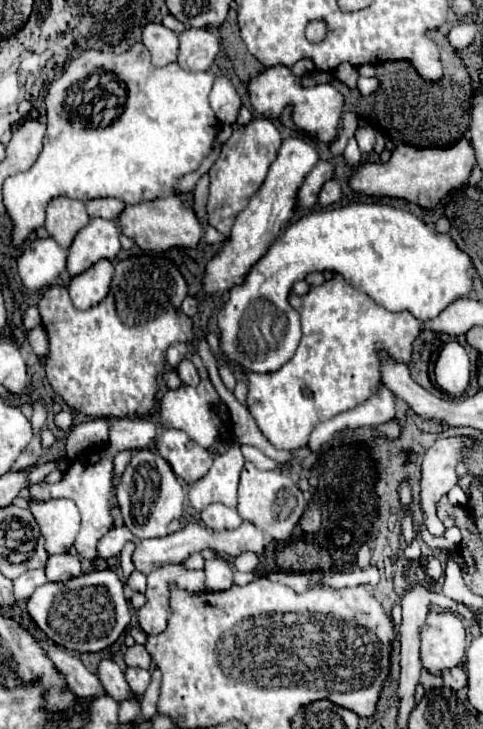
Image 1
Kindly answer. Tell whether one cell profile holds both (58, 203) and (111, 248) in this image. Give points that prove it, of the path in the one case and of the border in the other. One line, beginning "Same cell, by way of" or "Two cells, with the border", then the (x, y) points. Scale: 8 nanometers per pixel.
Two cells, with the border (68, 250), (77, 232), (83, 226), (86, 226), (91, 221), (91, 218)

